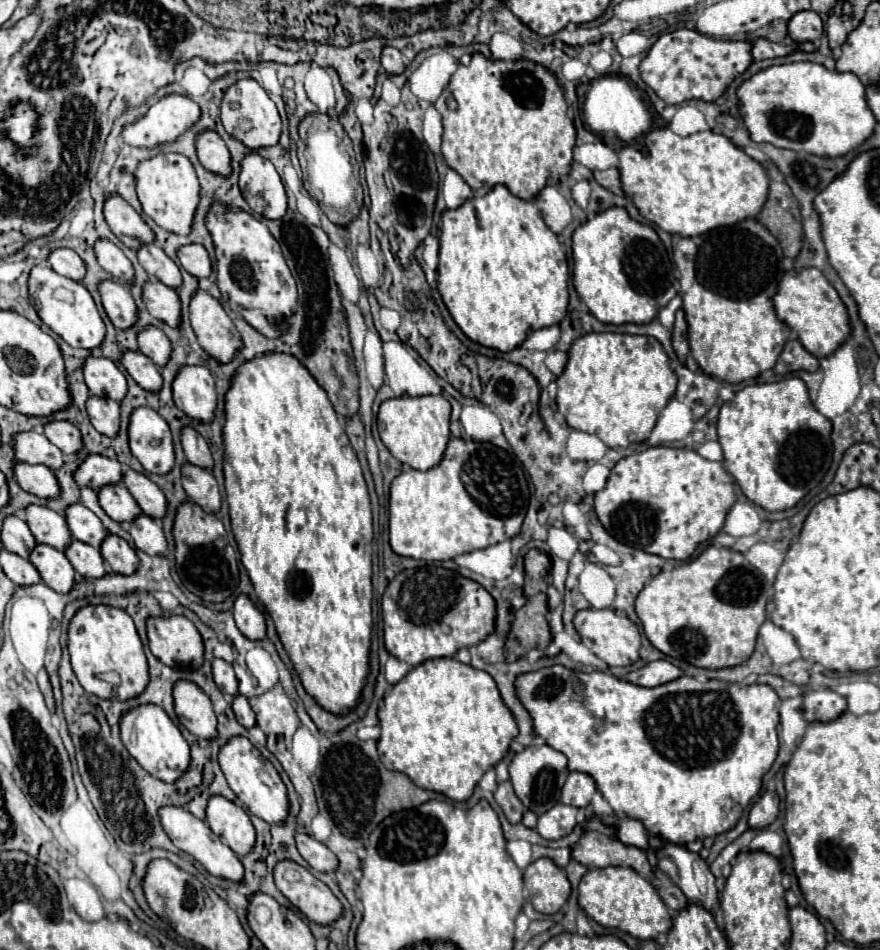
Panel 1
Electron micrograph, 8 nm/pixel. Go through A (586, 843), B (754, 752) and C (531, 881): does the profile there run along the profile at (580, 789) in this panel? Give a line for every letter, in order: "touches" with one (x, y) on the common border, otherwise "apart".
A: apart
B: touches (588, 775)
C: apart

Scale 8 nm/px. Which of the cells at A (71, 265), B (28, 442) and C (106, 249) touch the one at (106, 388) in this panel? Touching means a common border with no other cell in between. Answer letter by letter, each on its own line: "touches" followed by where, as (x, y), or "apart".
A: apart
B: apart
C: apart

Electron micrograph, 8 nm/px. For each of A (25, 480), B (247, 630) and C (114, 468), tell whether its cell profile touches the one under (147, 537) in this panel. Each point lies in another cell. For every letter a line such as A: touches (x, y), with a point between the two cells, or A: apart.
A: apart
B: apart
C: apart

